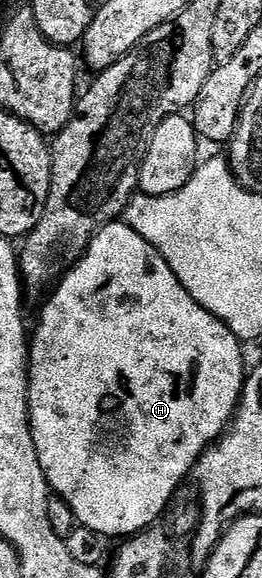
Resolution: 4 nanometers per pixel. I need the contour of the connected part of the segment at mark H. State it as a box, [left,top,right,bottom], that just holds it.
[28,222,246,538]

